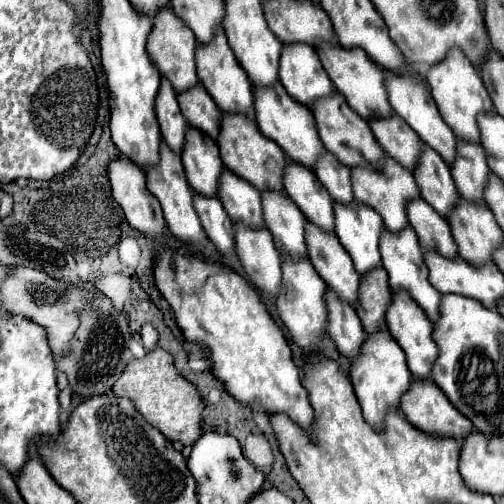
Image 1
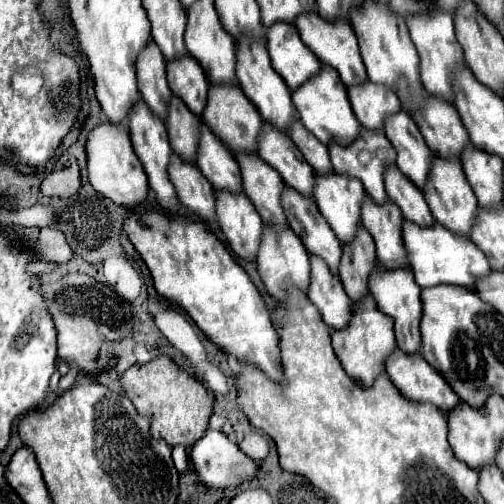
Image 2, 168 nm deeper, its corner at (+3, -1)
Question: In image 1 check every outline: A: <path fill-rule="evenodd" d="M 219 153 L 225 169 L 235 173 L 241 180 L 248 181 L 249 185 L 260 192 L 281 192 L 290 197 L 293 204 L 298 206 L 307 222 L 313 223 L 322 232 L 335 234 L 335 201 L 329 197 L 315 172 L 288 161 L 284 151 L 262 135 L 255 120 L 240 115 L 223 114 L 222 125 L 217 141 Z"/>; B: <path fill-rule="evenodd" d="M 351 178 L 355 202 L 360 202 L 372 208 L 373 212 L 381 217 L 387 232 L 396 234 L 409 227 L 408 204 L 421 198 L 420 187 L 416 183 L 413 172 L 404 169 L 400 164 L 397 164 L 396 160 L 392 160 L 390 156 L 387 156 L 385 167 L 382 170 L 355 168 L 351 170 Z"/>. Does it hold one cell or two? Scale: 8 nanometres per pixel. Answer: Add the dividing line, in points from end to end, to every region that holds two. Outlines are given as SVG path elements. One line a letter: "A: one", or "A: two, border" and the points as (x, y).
A: two, border (288, 161), (282, 179), (284, 192)
B: one

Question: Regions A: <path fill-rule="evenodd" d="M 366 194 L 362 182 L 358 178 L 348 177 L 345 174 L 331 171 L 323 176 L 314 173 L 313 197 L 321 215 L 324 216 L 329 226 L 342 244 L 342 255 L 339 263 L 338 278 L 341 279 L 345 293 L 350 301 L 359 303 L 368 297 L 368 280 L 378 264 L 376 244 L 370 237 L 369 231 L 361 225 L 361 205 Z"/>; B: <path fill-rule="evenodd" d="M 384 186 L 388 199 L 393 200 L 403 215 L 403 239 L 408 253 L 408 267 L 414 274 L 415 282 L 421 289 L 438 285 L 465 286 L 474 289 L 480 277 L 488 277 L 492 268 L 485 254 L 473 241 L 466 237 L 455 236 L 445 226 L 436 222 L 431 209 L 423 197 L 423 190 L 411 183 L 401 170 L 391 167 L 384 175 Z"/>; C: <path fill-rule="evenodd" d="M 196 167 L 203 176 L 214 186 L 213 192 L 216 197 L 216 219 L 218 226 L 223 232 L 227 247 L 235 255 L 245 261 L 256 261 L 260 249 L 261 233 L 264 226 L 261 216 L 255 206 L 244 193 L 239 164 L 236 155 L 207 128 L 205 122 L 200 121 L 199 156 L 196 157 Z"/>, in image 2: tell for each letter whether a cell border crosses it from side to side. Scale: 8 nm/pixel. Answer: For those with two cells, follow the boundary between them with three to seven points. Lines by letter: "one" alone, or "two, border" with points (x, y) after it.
A: two, border (360, 224), (354, 239), (350, 243), (342, 245)
B: two, border (404, 221), (409, 220), (419, 225), (429, 225), (435, 222)
C: two, border (214, 189), (217, 188), (236, 194), (243, 193)

